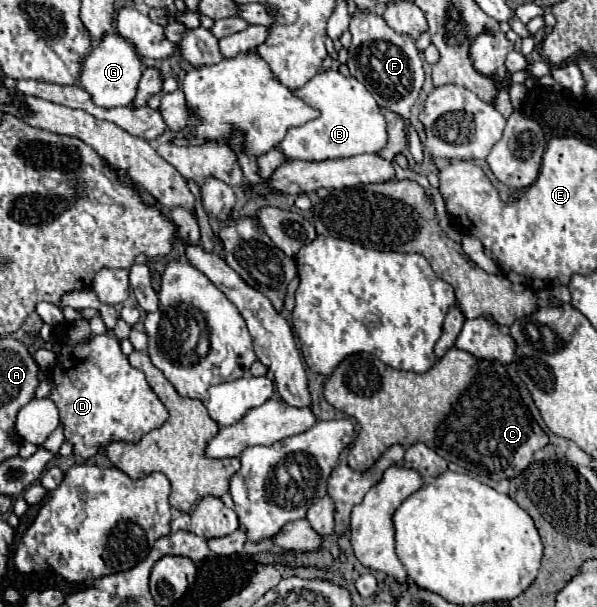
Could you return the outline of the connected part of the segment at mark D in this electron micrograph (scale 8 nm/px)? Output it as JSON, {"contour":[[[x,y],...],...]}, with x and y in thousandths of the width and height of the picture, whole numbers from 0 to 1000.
{"contour":[[[146,529],[106,532],[95,545],[95,562],[106,572],[95,588],[95,601],[82,611],[85,624],[92,628],[92,641],[85,644],[82,654],[99,671],[99,687],[109,707],[109,723],[122,730],[122,746],[139,756],[159,750],[169,733],[179,733],[186,727],[233,727],[243,713],[270,703],[280,690],[280,674],[263,657],[256,641],[246,634],[243,618],[223,608],[213,588],[206,588],[199,575],[199,558],[193,558],[186,549],[176,549],[176,552],[162,552],[149,565],[139,565],[146,552],[149,552]]]}

